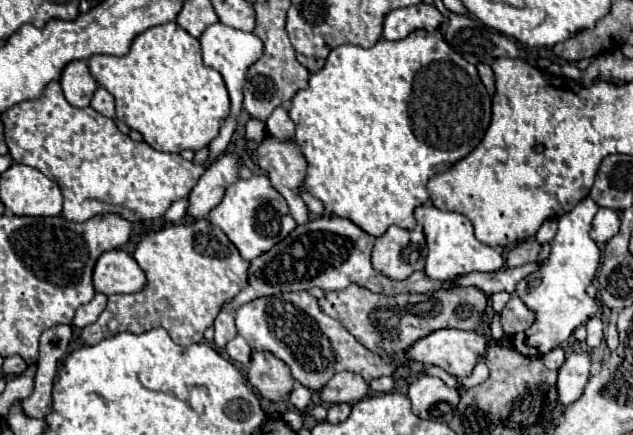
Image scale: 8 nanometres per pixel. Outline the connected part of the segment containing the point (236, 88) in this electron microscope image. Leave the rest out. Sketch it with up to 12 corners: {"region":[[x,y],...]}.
{"region":[[224,23],[200,37],[204,65],[230,93],[230,115],[210,143],[210,165],[230,143],[242,109],[246,71],[262,41]]}

